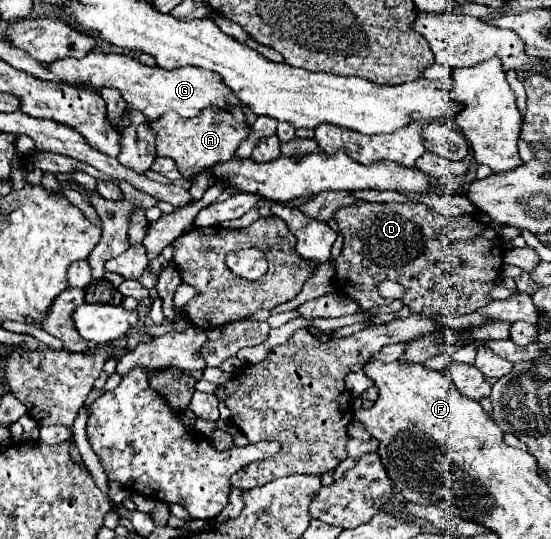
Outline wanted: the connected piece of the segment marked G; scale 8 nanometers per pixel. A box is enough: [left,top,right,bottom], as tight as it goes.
[41,52,243,122]

